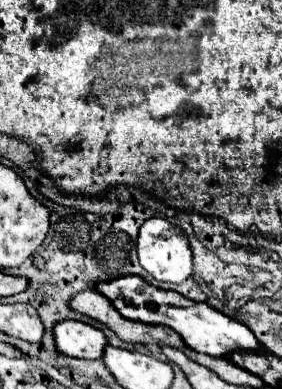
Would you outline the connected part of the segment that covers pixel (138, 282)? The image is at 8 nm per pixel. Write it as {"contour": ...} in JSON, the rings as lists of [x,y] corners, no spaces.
{"contour":[[[126,275],[108,283],[96,283],[96,291],[104,295],[116,307],[116,311],[120,311],[122,317],[148,325],[166,325],[174,329],[184,339],[184,343],[198,353],[206,353],[212,357],[226,357],[234,351],[264,349],[258,343],[258,339],[252,335],[252,331],[246,325],[238,323],[236,319],[222,315],[220,311],[208,307],[206,303],[190,301],[176,291],[156,289],[154,285],[146,283],[142,277]]]}

